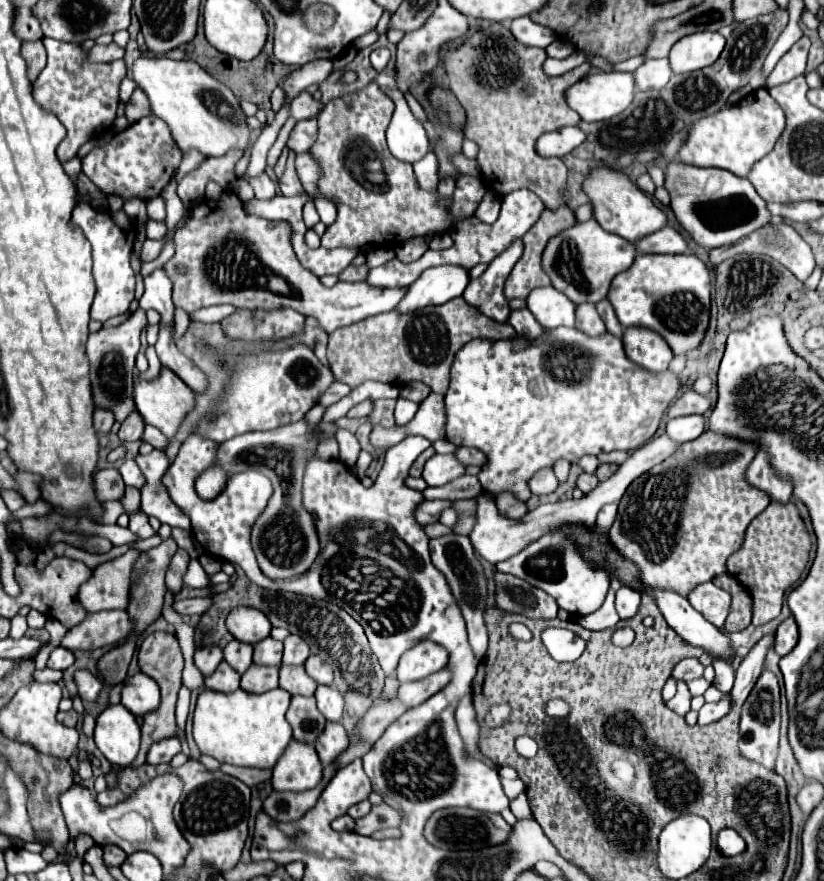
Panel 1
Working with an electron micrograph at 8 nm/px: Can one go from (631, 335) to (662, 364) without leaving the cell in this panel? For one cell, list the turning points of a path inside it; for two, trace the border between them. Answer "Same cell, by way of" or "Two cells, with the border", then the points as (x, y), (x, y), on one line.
Same cell, by way of (644, 340), (652, 351), (660, 357)

